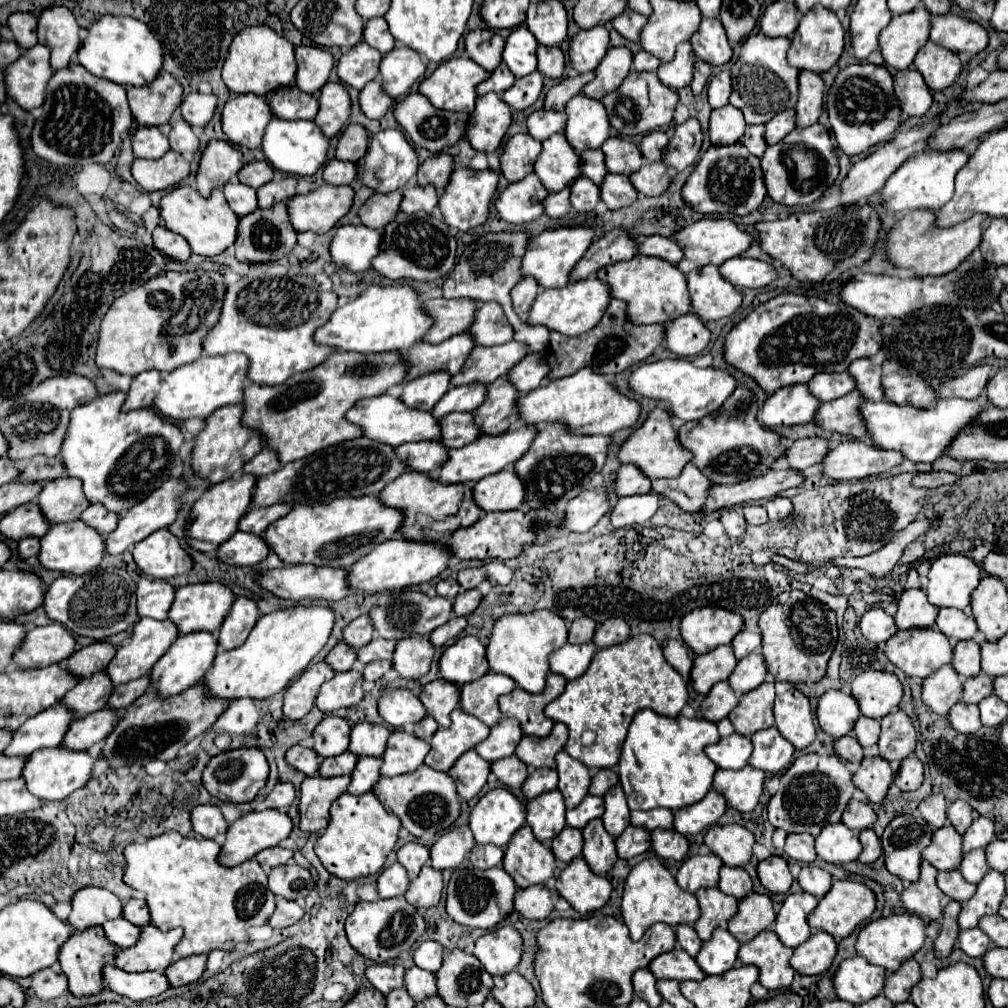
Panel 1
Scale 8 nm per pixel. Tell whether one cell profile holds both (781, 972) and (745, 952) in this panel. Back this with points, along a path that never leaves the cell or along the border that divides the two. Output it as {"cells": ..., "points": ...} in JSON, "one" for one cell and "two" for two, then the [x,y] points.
{"cells":"one","points":[[772,955],[763,957]]}

